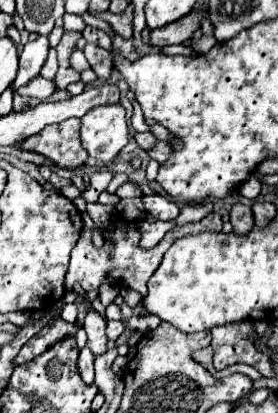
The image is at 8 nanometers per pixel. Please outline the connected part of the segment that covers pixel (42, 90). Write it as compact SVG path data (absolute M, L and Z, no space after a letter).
M38 75L36 79L30 79L26 85L22 85L20 89L16 89L16 93L24 95L24 97L30 97L30 99L40 99L40 101L46 101L52 93L56 91L56 83L50 81L50 79L44 79L42 75Z

